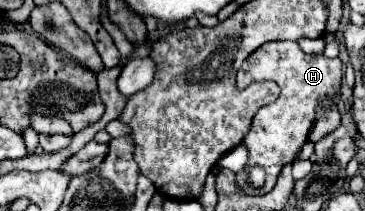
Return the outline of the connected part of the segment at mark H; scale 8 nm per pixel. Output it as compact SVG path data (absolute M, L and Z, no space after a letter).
M268 42L244 60L236 76L238 88L246 88L248 84L262 80L276 82L282 92L276 104L260 108L260 112L254 116L252 130L246 134L242 144L248 148L248 168L262 166L266 170L266 184L264 188L250 188L246 184L248 170L240 170L240 174L236 174L236 186L242 190L242 194L268 194L274 188L282 166L296 160L302 144L308 140L310 126L314 124L318 100L330 92L340 90L342 62L338 58L304 54L298 42Z

